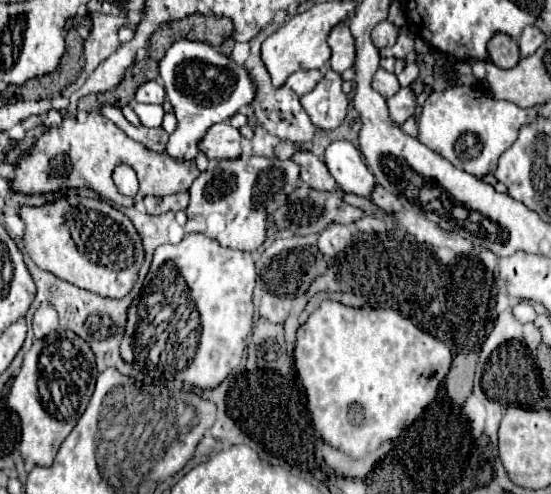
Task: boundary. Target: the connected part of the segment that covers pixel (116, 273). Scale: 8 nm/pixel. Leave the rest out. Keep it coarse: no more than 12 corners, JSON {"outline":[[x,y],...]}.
{"outline":[[82,195],[20,207],[40,269],[124,297],[144,261],[132,221]]}

